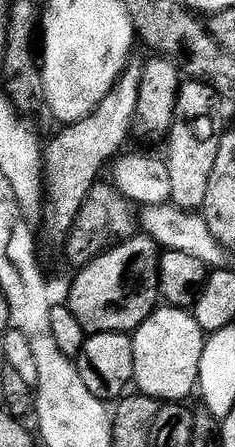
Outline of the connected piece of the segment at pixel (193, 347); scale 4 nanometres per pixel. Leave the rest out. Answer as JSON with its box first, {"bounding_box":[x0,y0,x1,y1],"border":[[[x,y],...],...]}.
{"bounding_box":[131,306,204,402],"border":[[[169,306],[155,307],[154,311],[136,326],[131,335],[132,381],[139,392],[159,402],[182,402],[198,386],[200,354],[204,333],[196,322],[193,311]]]}

